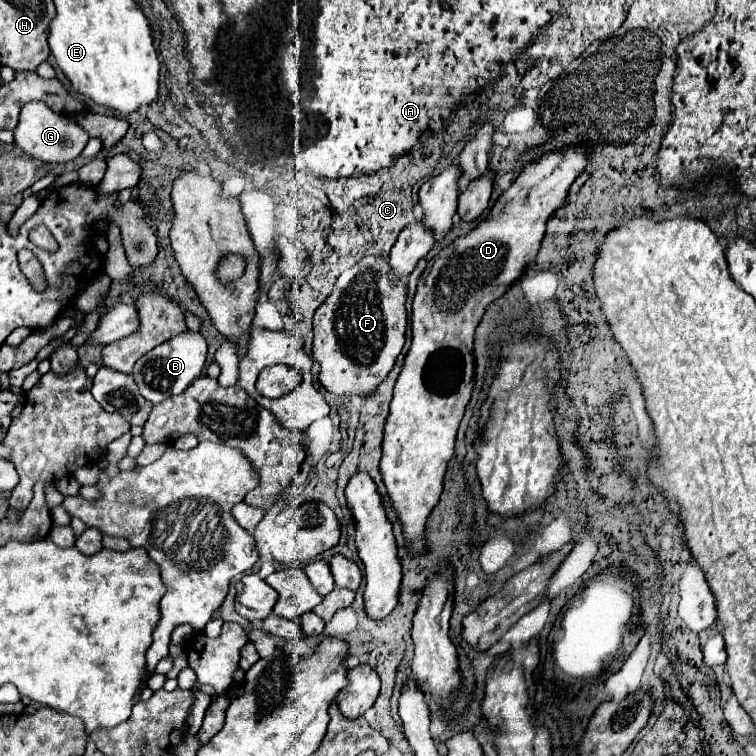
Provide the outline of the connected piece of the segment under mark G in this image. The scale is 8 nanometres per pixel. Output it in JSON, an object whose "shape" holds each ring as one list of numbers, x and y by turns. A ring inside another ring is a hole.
{"shape":[[42,101,36,103,26,103,24,109,20,111,18,125,14,127,14,145,20,147,24,153,28,153,34,159,46,161,46,163,66,163,72,161,80,155,88,141,88,133,68,117,54,113]]}

